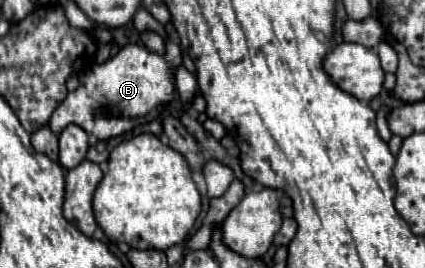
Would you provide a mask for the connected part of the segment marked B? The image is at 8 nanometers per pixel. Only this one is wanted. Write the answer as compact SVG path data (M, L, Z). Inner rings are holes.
M164 38L164 42L164 56L150 52L144 46L128 44L108 62L88 68L88 76L86 70L80 72L78 76L84 76L80 80L80 86L70 92L54 110L48 124L50 130L58 134L68 124L78 124L88 134L94 134L100 140L108 140L158 118L162 112L162 104L174 98L174 68L182 62L180 46L168 38Z

